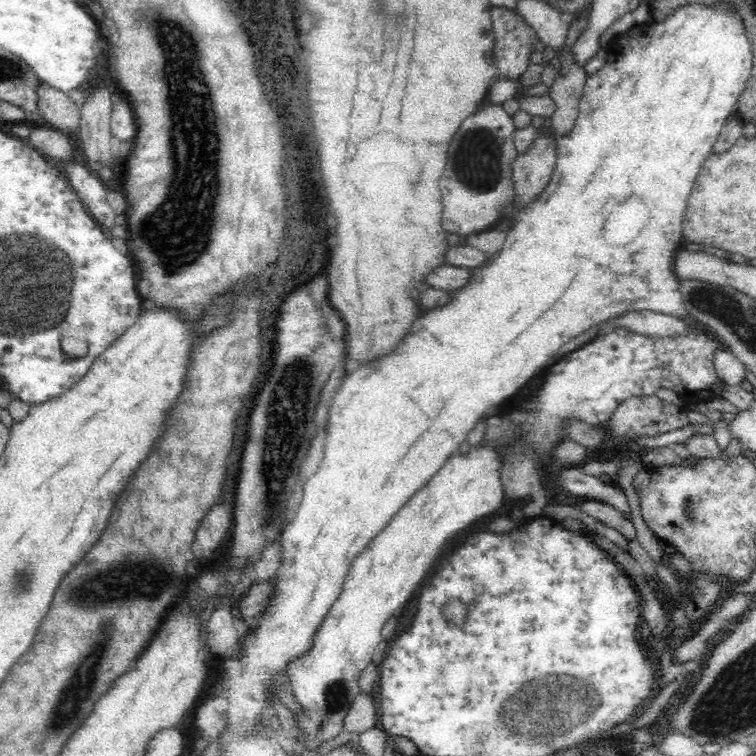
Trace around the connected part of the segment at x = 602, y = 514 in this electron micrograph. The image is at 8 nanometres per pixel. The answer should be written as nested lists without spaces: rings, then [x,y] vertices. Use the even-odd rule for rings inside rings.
[[[591,499],[577,507],[580,508],[584,514],[596,518],[598,522],[602,522],[602,524],[618,530],[620,534],[625,536],[626,540],[636,540],[636,529],[634,529],[630,514],[623,514],[623,512],[620,512],[613,506],[608,506],[608,504],[596,502]]]

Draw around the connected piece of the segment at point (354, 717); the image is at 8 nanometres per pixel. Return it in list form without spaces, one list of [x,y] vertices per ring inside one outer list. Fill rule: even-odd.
[[[360,691],[344,716],[342,728],[345,735],[357,737],[376,724],[376,706],[369,693]]]

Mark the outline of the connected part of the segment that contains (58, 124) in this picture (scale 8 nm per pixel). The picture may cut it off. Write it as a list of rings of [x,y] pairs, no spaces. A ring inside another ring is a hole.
[[[43,80],[38,84],[38,112],[48,128],[60,131],[68,138],[79,135],[80,108],[70,100],[69,93],[52,88]]]

